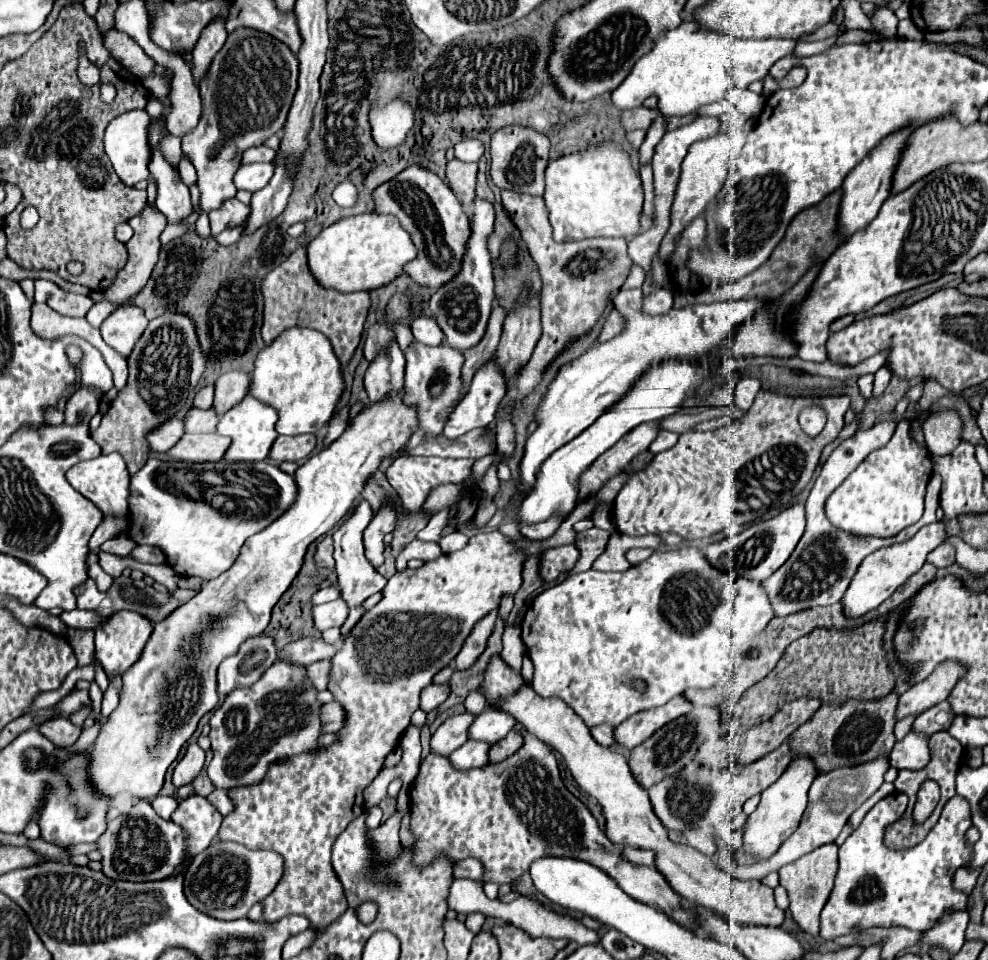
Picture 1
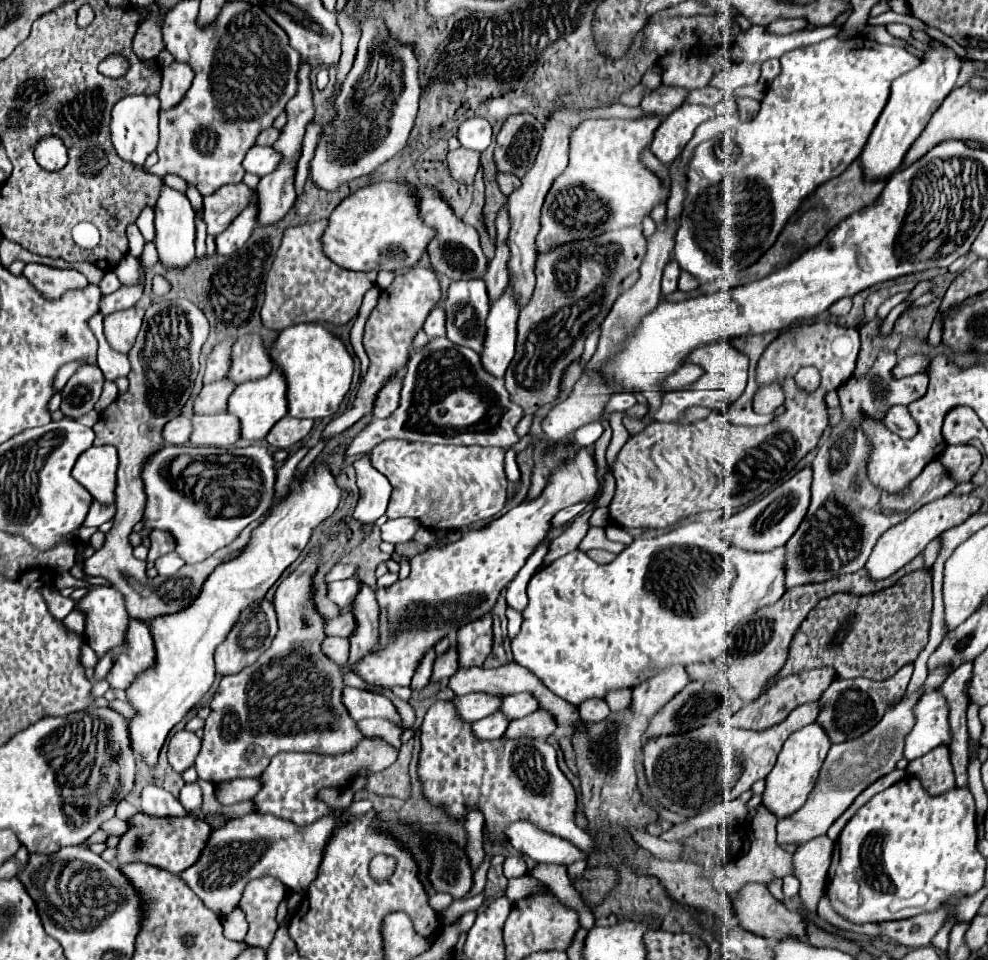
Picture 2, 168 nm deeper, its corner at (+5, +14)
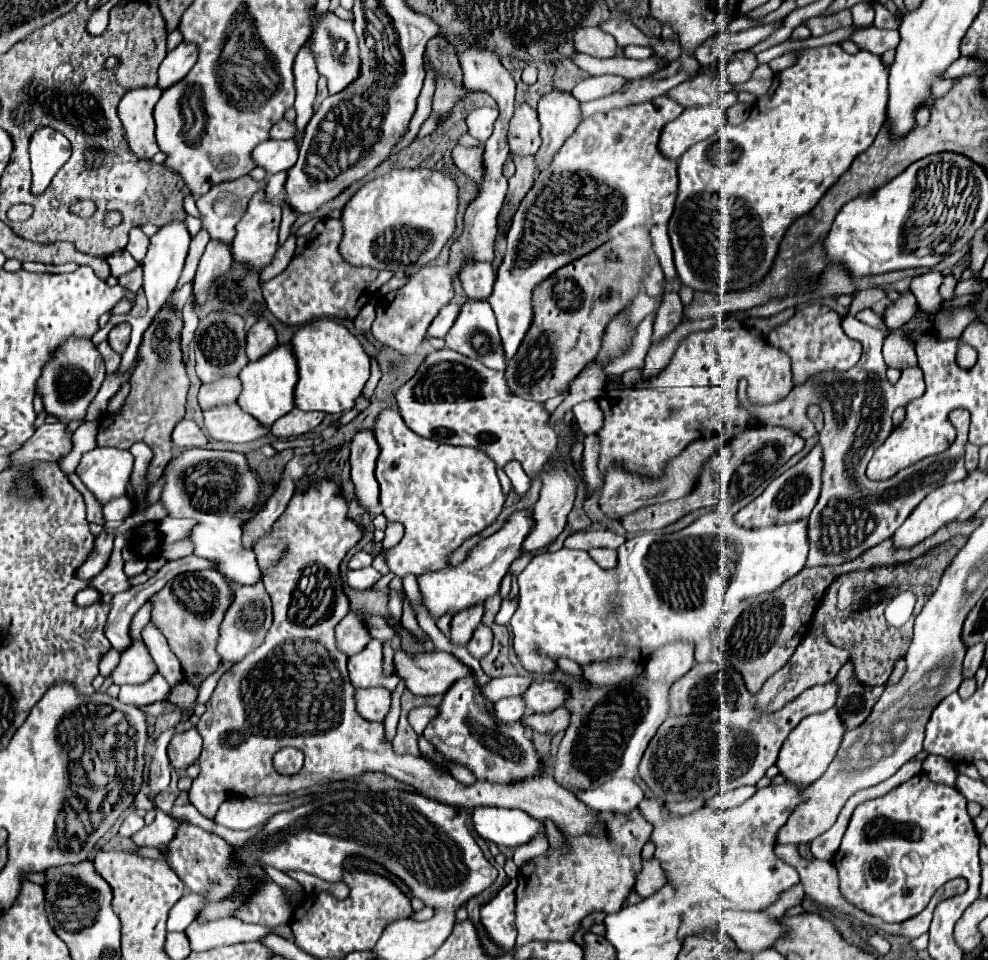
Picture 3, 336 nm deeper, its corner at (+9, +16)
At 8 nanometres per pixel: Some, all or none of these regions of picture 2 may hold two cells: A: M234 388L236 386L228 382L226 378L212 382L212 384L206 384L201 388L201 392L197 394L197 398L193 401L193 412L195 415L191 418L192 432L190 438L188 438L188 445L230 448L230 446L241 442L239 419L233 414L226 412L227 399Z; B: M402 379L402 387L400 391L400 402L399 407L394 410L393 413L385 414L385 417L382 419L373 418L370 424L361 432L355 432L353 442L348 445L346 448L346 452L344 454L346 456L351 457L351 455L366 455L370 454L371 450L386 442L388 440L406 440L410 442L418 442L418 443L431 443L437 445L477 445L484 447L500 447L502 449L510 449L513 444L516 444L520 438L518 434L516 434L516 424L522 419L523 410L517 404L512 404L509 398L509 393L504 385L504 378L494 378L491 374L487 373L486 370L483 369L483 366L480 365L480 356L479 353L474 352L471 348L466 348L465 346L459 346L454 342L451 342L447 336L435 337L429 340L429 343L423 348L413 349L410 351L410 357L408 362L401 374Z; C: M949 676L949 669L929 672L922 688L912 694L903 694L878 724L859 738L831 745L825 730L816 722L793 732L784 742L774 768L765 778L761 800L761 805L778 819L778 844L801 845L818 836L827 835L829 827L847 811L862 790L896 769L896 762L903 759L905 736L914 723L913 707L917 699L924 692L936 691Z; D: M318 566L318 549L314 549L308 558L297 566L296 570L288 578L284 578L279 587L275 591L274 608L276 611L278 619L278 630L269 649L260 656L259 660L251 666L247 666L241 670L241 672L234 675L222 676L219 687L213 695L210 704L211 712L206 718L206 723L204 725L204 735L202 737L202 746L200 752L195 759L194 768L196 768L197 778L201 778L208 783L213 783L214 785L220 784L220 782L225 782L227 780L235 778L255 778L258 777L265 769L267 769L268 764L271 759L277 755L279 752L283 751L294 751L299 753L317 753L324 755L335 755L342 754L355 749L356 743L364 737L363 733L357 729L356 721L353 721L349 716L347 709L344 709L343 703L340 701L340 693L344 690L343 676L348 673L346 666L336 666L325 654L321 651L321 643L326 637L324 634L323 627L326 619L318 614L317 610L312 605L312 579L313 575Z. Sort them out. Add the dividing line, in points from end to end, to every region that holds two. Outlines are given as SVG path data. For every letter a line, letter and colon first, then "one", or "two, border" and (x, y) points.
A: two, border (225, 411), (214, 414), (195, 415)
B: one
C: two, border (832, 745), (827, 750), (814, 784), (804, 802), (789, 815), (778, 819)
D: one

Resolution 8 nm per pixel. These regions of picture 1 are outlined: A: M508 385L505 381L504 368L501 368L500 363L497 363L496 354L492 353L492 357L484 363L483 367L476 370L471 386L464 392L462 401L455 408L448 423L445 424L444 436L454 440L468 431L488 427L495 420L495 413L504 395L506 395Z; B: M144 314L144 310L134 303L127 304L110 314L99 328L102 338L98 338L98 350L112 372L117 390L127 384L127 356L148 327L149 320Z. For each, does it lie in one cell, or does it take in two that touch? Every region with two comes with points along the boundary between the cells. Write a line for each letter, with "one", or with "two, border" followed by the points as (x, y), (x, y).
A: one
B: two, border (101, 338), (114, 348), (126, 358)

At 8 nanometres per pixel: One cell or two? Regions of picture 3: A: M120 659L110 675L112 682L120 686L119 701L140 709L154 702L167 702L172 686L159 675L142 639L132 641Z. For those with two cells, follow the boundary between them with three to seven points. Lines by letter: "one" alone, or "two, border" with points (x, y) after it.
A: two, border (158, 673), (155, 673), (140, 684), (122, 684), (120, 686)

